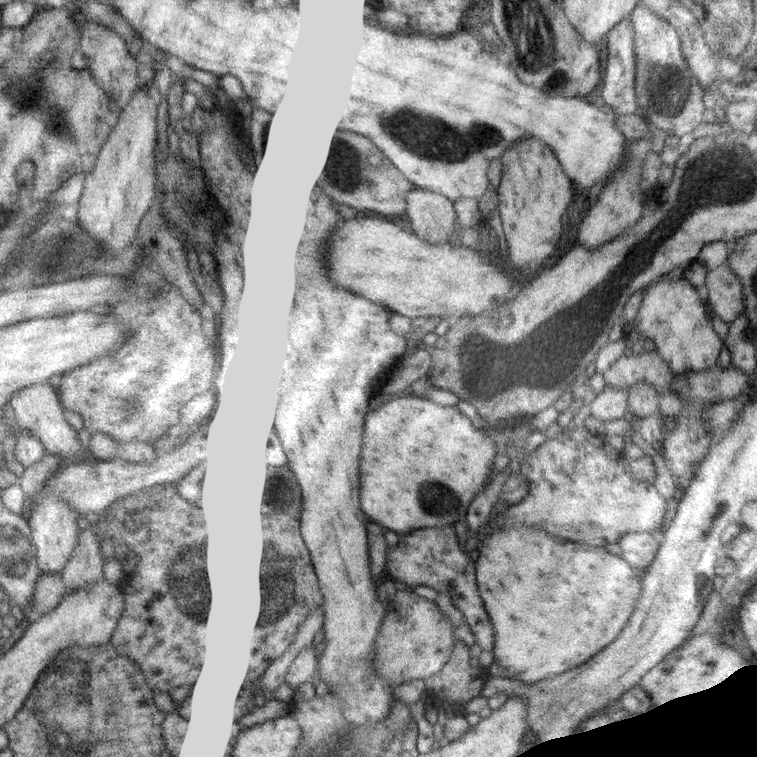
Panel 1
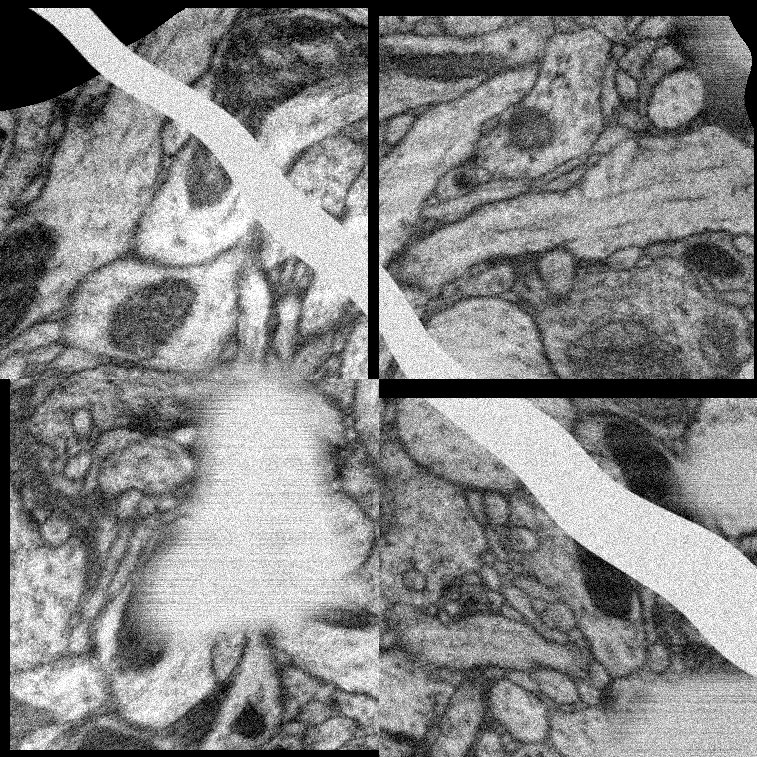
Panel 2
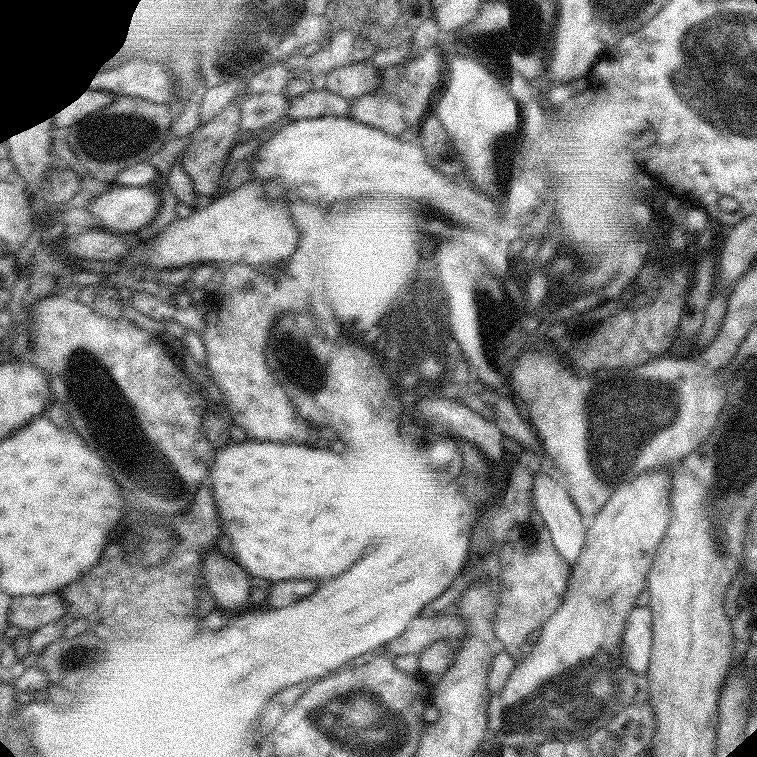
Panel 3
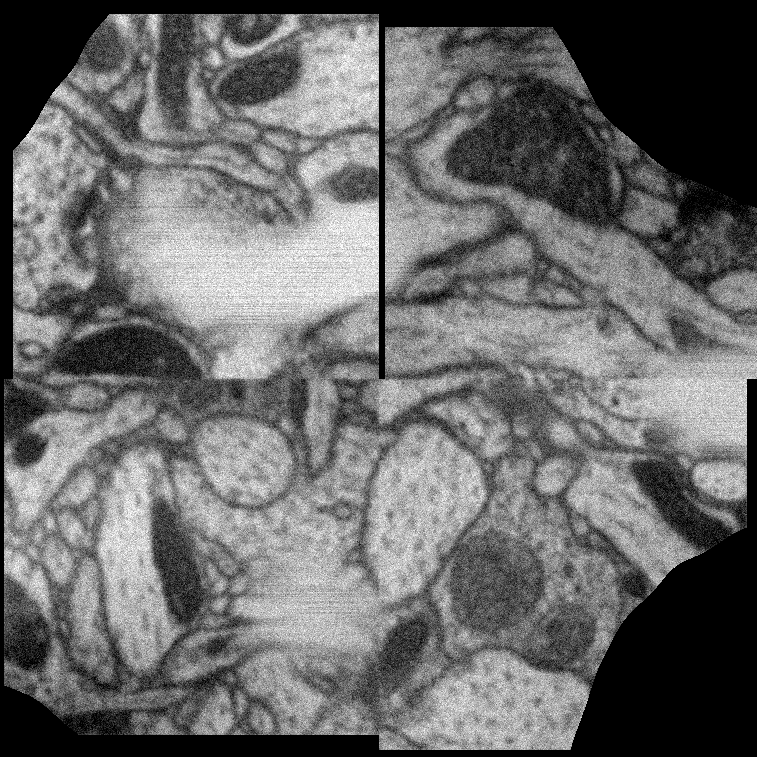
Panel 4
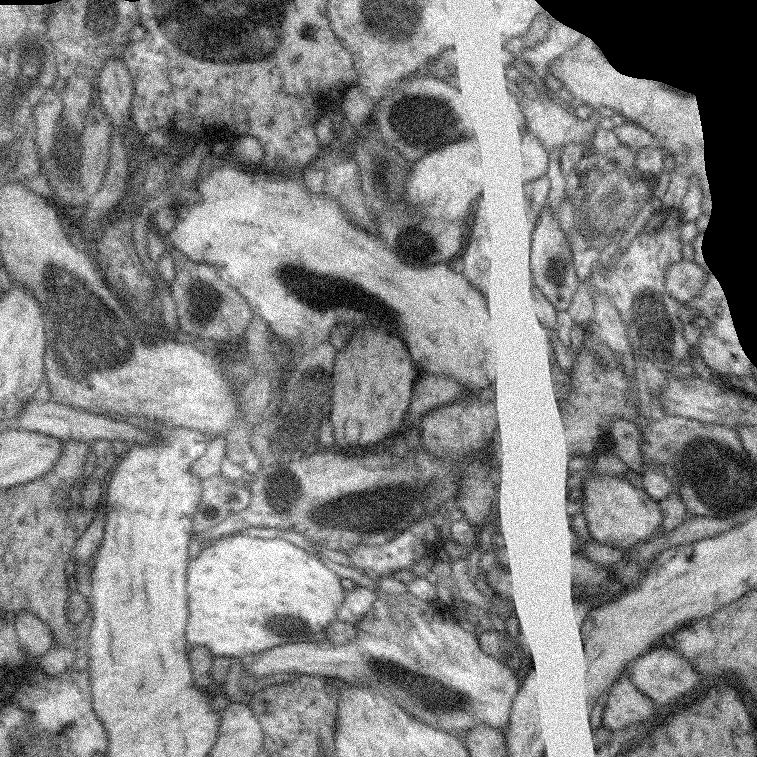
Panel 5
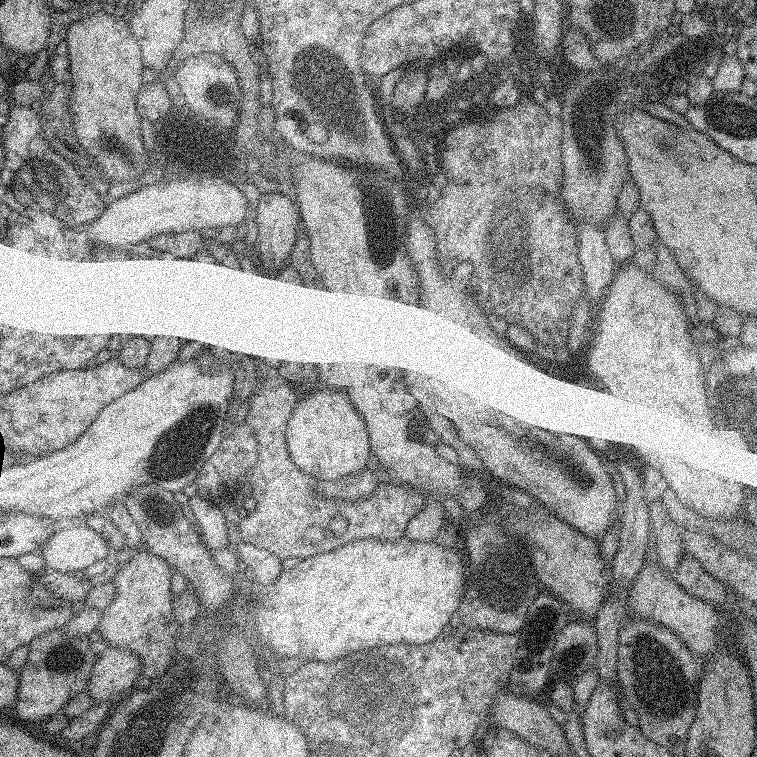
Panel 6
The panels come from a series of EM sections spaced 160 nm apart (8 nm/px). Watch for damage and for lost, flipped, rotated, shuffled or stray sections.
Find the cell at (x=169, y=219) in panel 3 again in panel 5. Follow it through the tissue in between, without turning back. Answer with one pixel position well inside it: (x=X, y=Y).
(x=624, y=432)

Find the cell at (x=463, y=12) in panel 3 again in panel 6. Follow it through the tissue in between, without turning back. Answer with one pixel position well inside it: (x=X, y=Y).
(x=155, y=102)

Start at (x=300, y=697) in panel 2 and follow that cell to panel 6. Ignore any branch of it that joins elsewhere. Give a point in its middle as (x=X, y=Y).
(x=181, y=246)

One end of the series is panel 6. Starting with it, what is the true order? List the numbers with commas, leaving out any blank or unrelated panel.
6, 4, 2, 3, 5, 1

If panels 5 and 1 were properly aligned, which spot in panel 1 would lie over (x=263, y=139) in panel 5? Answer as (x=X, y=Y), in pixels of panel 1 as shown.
(x=408, y=13)

